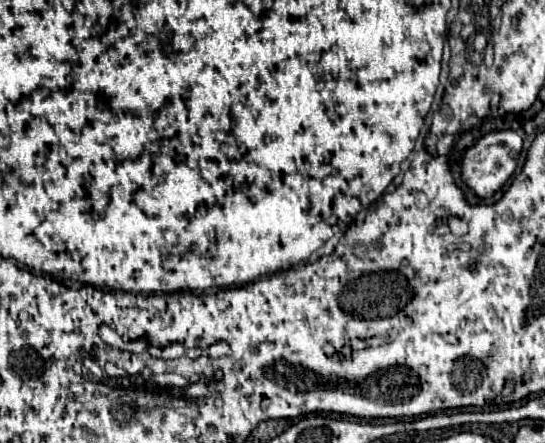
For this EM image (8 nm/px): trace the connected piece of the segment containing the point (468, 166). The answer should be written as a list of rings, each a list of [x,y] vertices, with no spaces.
[[[501,130],[501,132],[491,132],[487,136],[483,136],[463,156],[463,168],[461,168],[463,180],[477,196],[481,196],[481,198],[493,196],[495,190],[499,190],[509,180],[509,176],[515,172],[521,148],[523,148],[523,138],[515,130]]]

